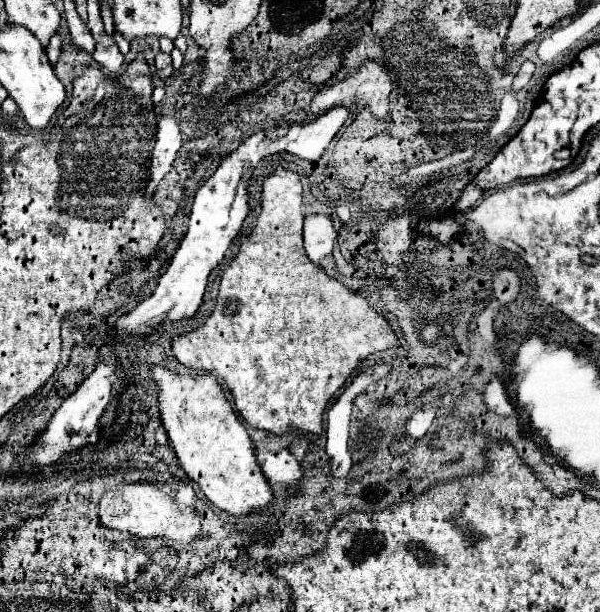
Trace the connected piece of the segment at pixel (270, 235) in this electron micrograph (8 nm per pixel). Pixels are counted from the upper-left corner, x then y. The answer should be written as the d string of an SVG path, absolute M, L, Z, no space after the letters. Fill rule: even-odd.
M275 169L271 171L271 175L265 179L263 183L263 201L261 201L261 213L257 217L257 225L253 229L253 233L249 237L243 239L241 243L241 251L237 253L235 261L225 269L225 275L221 279L221 289L217 295L217 305L213 315L207 319L205 325L201 325L199 329L179 335L173 339L173 355L177 357L179 363L183 363L185 367L191 369L203 369L207 373L213 373L217 379L221 379L227 389L233 395L233 403L239 411L239 415L253 427L253 429L263 429L275 435L285 435L293 429L303 431L303 433L311 433L311 435L321 435L323 431L323 413L327 403L333 399L333 395L345 385L345 381L349 379L349 375L371 355L381 353L381 351L395 351L399 349L399 339L395 337L393 329L389 327L389 323L367 303L367 299L363 299L361 295L349 291L345 285L341 285L339 281L327 277L327 273L317 267L315 263L311 263L305 255L303 249L303 201L301 201L301 181L299 175L287 169Z

